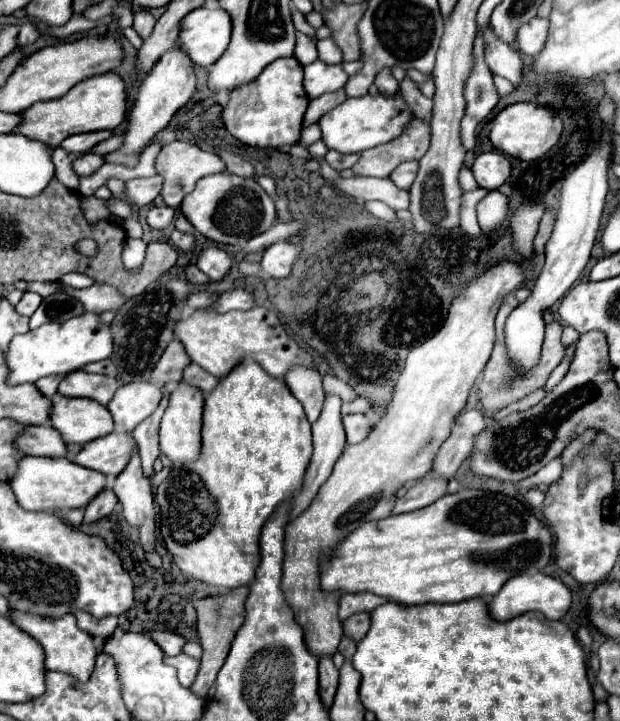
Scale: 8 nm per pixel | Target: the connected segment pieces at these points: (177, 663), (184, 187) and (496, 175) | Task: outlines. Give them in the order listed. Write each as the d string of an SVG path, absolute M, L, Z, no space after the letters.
M179 654L179 656L173 656L173 658L165 658L165 662L177 668L179 684L185 686L185 688L191 688L191 684L197 678L197 672L199 672L199 660L191 658L187 654Z
M175 140L171 144L165 144L161 148L161 152L157 156L157 162L155 162L155 168L157 168L157 174L163 176L161 196L163 196L165 204L173 206L173 208L177 208L181 204L181 200L195 188L195 182L199 178L209 176L209 174L219 174L219 172L227 170L225 162L217 154L205 152L195 144L187 144L187 142L179 142L179 140Z
M485 152L475 158L471 166L475 180L485 190L497 190L511 176L511 164L501 152Z

